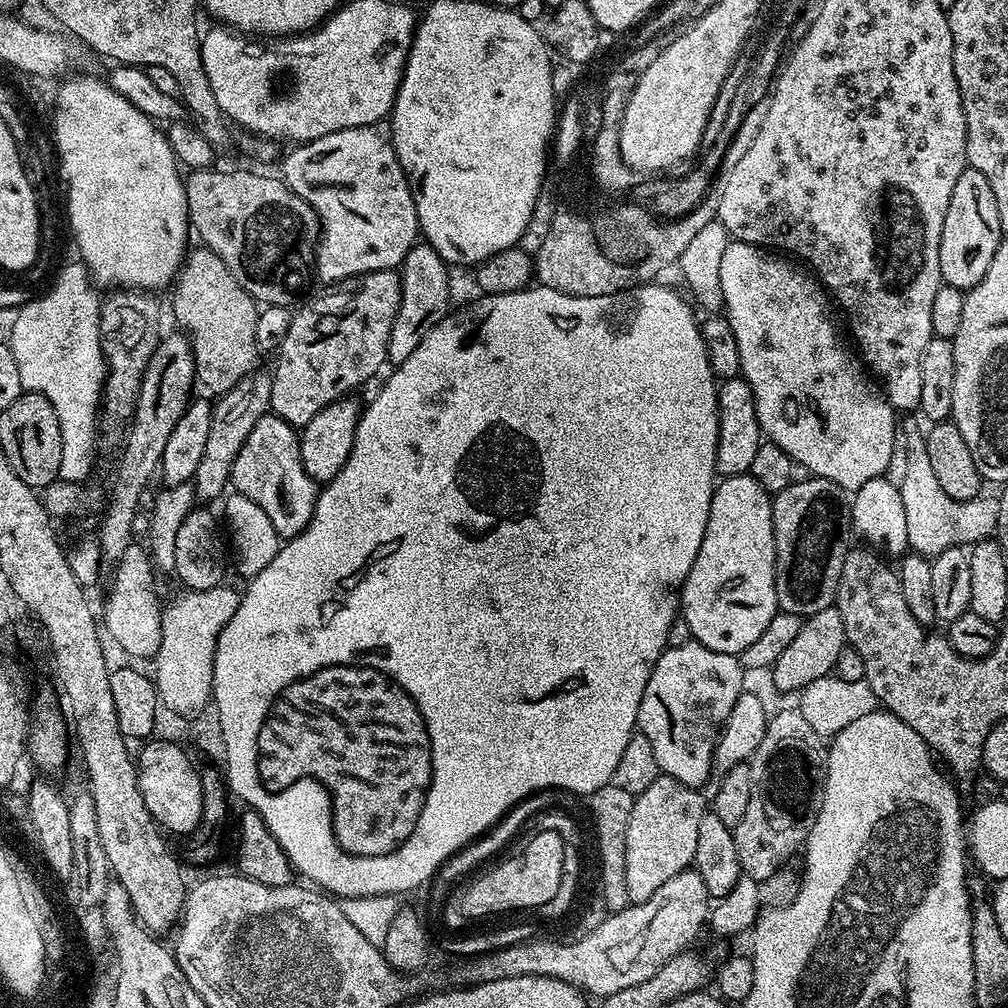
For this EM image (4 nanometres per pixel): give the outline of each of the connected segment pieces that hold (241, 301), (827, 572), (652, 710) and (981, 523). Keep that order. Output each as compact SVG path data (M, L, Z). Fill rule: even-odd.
M203 246L193 247L187 253L175 288L172 312L178 323L189 328L197 381L215 394L230 391L253 371L252 359L258 356L254 334L258 322L257 301L236 281L234 274L230 274L222 258Z
M812 476L808 480L793 479L782 491L772 496L772 525L776 547L776 603L779 611L792 612L801 618L813 616L818 610L833 607L838 578L842 574L842 562L850 551L849 501L833 480Z
M691 639L682 646L664 649L646 682L646 690L642 694L636 719L639 735L650 741L654 758L663 775L697 790L703 789L709 783L708 775L714 772L713 760L721 731L730 718L739 696L746 691L744 676L746 669L741 666L739 655L731 656L718 650L710 650L697 640Z
M912 436L905 451L905 478L898 485L906 510L908 547L913 553L934 558L944 548L971 546L977 540L991 537L1000 522L999 499L981 494L974 500L955 500L938 486L938 478L930 470L930 462L922 459L922 440Z

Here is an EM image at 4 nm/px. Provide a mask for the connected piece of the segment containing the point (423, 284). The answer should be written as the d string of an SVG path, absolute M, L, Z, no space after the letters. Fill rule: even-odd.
M417 242L412 245L412 249L406 254L402 265L402 277L400 285L402 294L400 295L400 309L394 318L394 326L390 330L388 339L387 363L395 366L406 362L414 350L426 338L426 334L440 320L444 319L449 311L448 295L452 288L448 285L449 265L444 259L433 250L426 242Z

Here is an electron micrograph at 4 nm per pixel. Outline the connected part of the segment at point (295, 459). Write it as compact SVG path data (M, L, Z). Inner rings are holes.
M269 414L258 418L242 450L238 450L238 458L234 458L230 484L266 510L266 518L270 518L281 538L299 536L314 514L317 481L304 469L297 429L281 416Z

